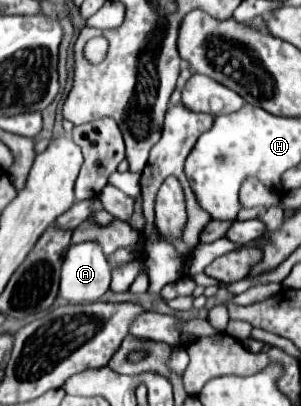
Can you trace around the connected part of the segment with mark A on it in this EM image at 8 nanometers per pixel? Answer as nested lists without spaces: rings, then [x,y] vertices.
[[[93,242],[71,246],[61,272],[59,296],[67,304],[97,302],[111,282],[111,268],[105,254]]]

